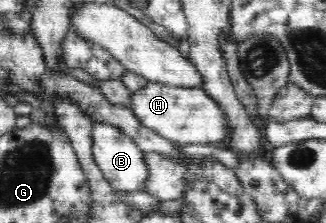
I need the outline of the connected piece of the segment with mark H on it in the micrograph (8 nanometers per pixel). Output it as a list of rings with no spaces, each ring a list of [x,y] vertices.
[[[150,82],[132,95],[132,113],[146,128],[174,143],[218,143],[229,138],[229,124],[222,108],[202,87],[173,87]]]

